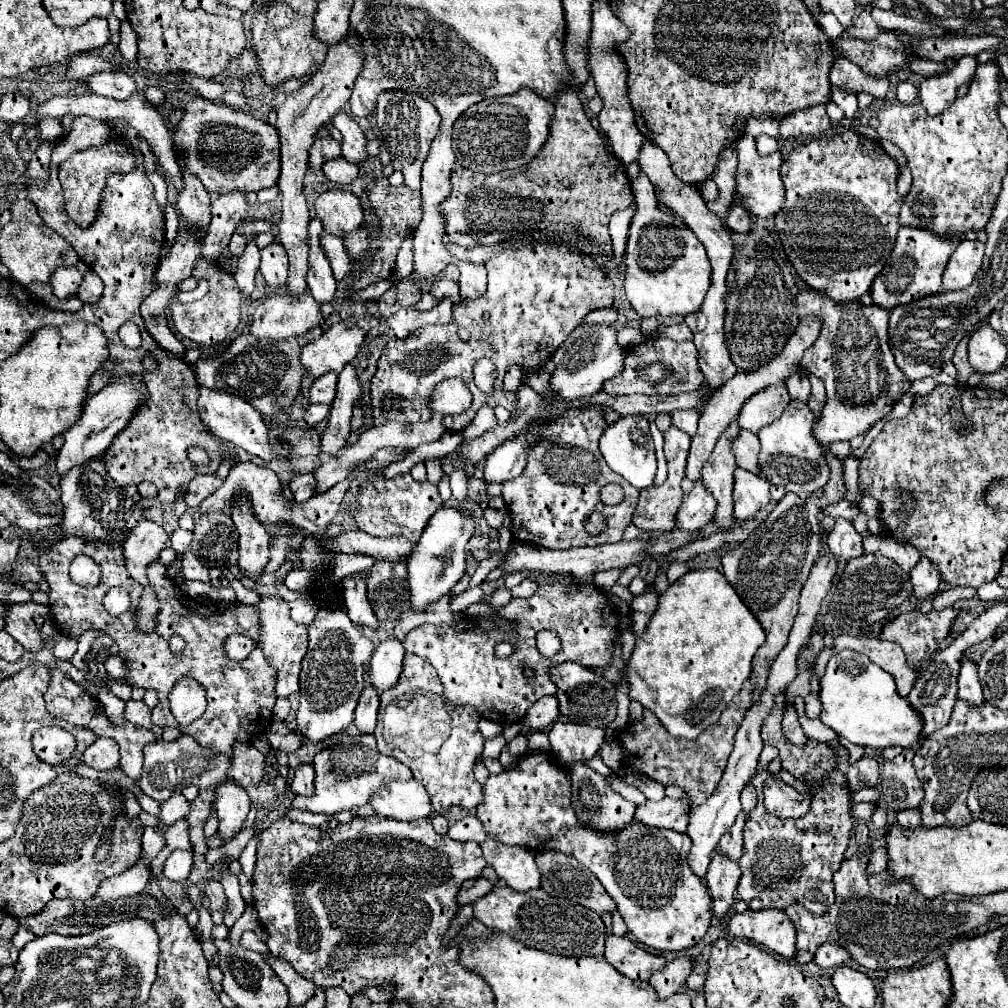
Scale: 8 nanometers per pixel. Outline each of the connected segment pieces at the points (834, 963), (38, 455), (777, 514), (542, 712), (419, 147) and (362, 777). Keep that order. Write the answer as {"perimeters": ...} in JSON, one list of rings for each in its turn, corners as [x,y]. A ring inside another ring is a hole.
{"perimeters":[[[[826,943],[826,945],[820,945],[820,949],[814,953],[814,961],[826,969],[842,967],[844,963],[850,961],[850,953],[836,943]]],[[[38,449],[32,457],[24,457],[24,459],[20,459],[18,461],[18,465],[22,467],[22,469],[30,469],[30,471],[36,471],[36,469],[40,469],[42,465],[46,465],[46,461],[50,459],[50,455],[46,453],[46,451],[42,451],[42,449]]],[[[828,453],[826,457],[830,465],[830,481],[822,489],[818,489],[808,501],[802,501],[794,493],[786,493],[786,497],[776,505],[776,509],[768,515],[768,519],[758,529],[754,529],[744,543],[726,549],[722,555],[724,577],[766,631],[766,641],[756,651],[750,675],[752,685],[756,685],[756,693],[752,693],[752,705],[760,701],[760,693],[766,689],[770,665],[774,663],[774,659],[788,641],[788,633],[792,629],[792,621],[798,611],[798,597],[804,587],[804,581],[808,579],[812,565],[820,557],[822,529],[818,515],[828,505],[844,499],[842,465],[832,453]]],[[[542,697],[540,701],[536,701],[530,709],[528,715],[524,717],[524,725],[530,729],[546,729],[550,723],[554,723],[558,719],[558,701],[556,697]]],[[[402,91],[382,93],[378,99],[376,119],[378,119],[376,125],[380,129],[384,145],[390,153],[390,163],[394,165],[396,171],[402,171],[404,183],[410,189],[420,189],[422,163],[428,157],[430,143],[434,141],[440,125],[440,115],[436,113],[434,105],[424,101],[420,95],[412,95],[412,93],[402,93]]],[[[342,735],[334,747],[328,747],[314,757],[312,767],[316,769],[316,795],[312,797],[296,795],[292,805],[302,811],[324,815],[336,815],[356,805],[368,805],[368,799],[390,781],[412,779],[412,771],[406,765],[398,763],[388,755],[378,753],[376,739],[372,735],[356,735],[356,737]]]]}

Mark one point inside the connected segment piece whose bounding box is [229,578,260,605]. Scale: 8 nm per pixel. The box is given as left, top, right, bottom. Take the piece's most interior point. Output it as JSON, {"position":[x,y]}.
{"position":[246,596]}

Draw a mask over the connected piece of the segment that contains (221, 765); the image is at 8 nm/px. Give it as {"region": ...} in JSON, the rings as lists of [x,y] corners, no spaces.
{"region":[[[182,735],[178,741],[172,741],[172,743],[156,741],[144,747],[144,767],[138,783],[148,797],[162,803],[182,787],[196,785],[200,789],[206,789],[206,787],[214,787],[216,783],[222,783],[226,779],[226,771],[230,769],[230,765],[232,765],[232,759],[228,755],[216,753],[216,749],[210,749],[210,747],[202,747],[192,737]]]}

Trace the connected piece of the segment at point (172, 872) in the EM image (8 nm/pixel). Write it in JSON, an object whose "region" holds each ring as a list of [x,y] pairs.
{"region":[[[176,849],[170,853],[170,857],[166,859],[164,865],[164,875],[176,883],[186,885],[186,879],[190,875],[190,867],[192,867],[192,851],[182,851]]]}

